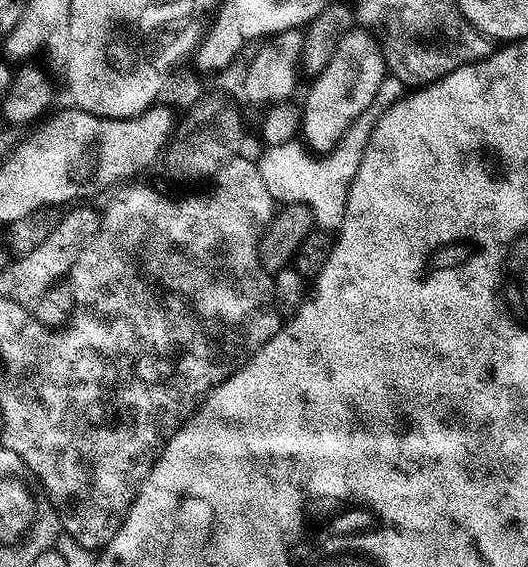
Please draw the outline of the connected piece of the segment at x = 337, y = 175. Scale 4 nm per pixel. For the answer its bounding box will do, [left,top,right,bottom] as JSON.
[257,75,405,232]

